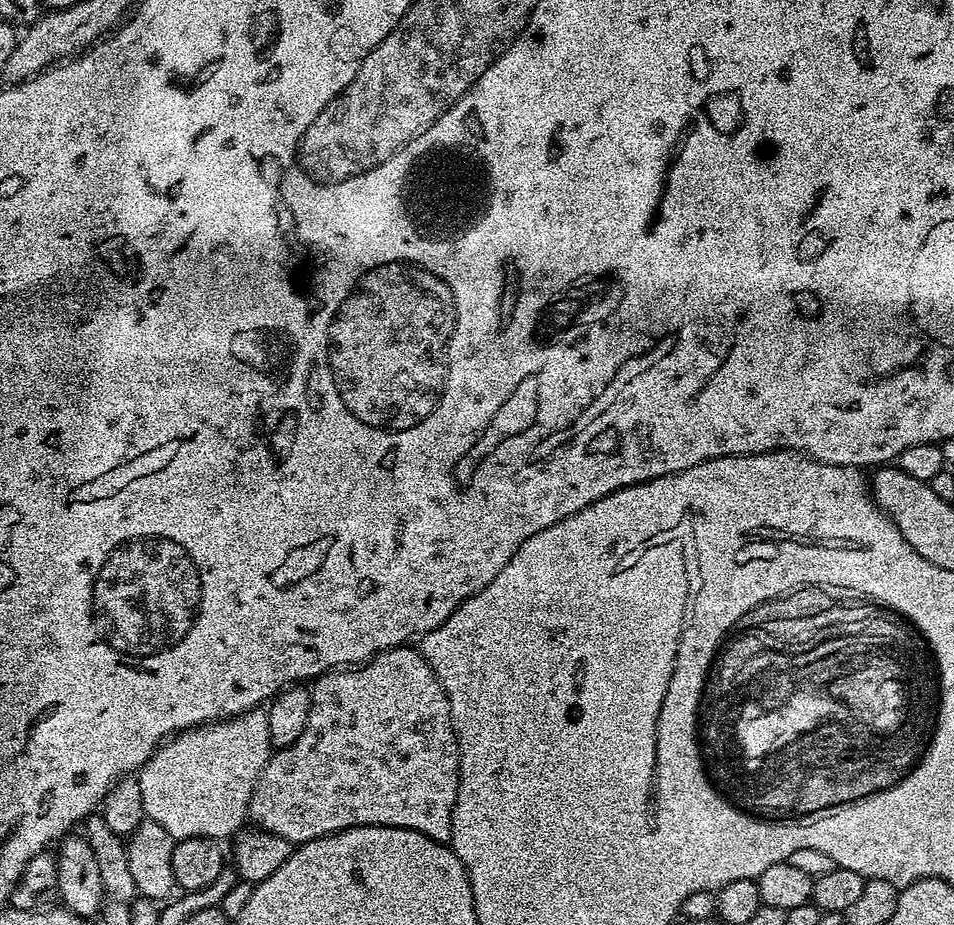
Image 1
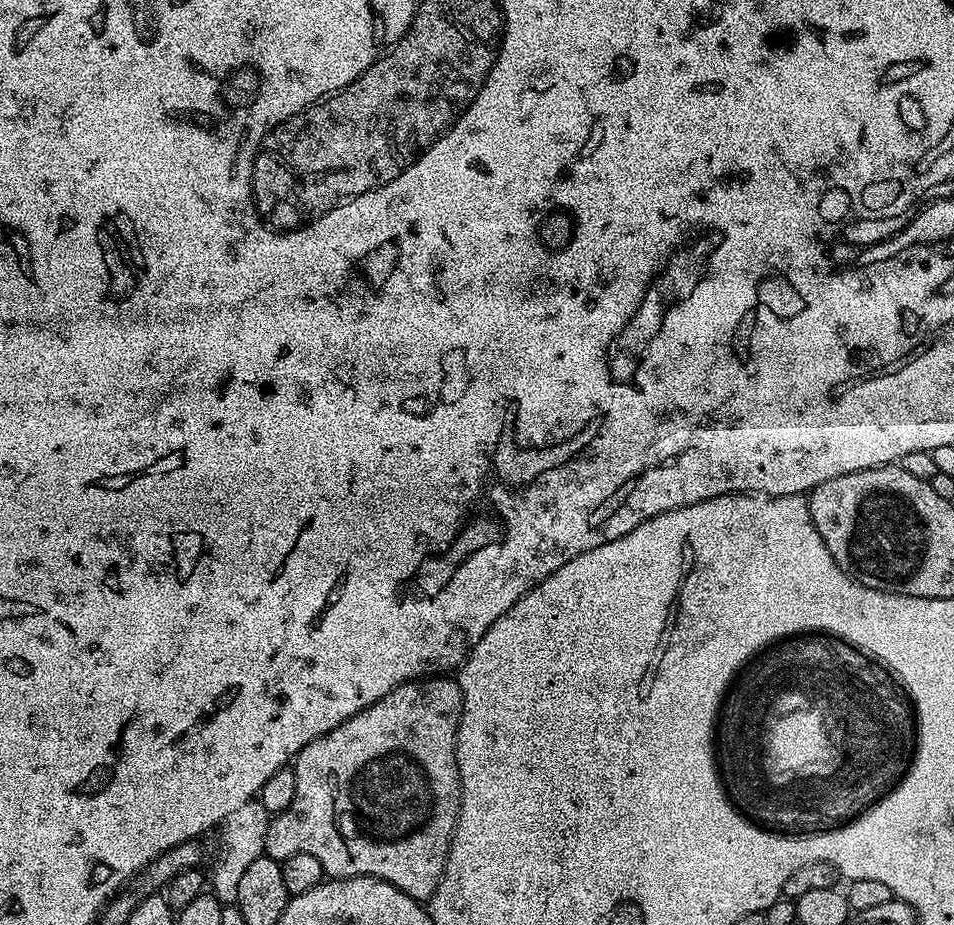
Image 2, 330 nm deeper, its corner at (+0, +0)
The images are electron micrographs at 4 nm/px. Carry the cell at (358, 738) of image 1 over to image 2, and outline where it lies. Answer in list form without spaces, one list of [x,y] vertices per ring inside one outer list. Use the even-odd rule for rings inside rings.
[[[441,674],[423,680],[412,680],[409,684],[399,684],[386,698],[366,706],[358,714],[351,716],[346,722],[334,726],[322,738],[314,738],[294,761],[298,790],[294,790],[294,802],[284,812],[275,813],[268,821],[266,830],[266,846],[264,855],[272,860],[285,860],[290,854],[311,854],[322,862],[325,877],[339,878],[341,876],[373,876],[379,880],[398,886],[410,898],[427,901],[440,885],[440,877],[444,875],[444,867],[448,861],[448,849],[452,847],[452,835],[456,829],[456,820],[460,816],[460,775],[456,761],[456,731],[462,718],[462,690],[455,679]]]

